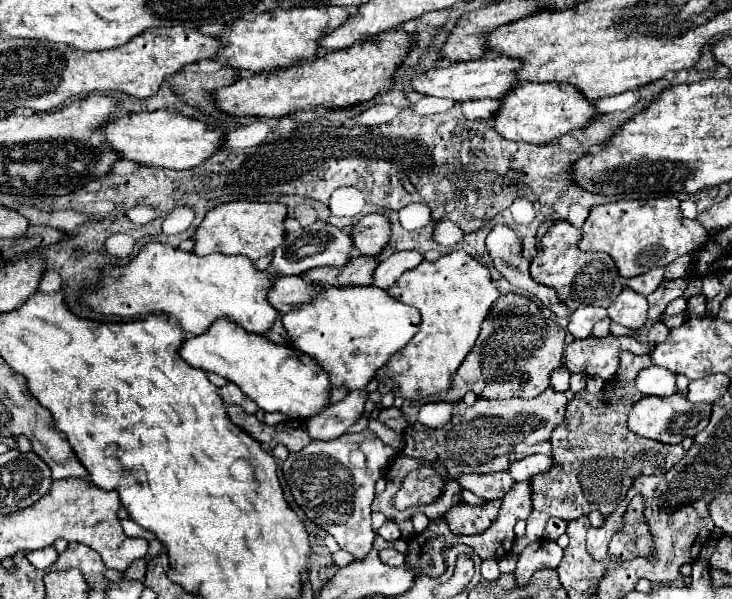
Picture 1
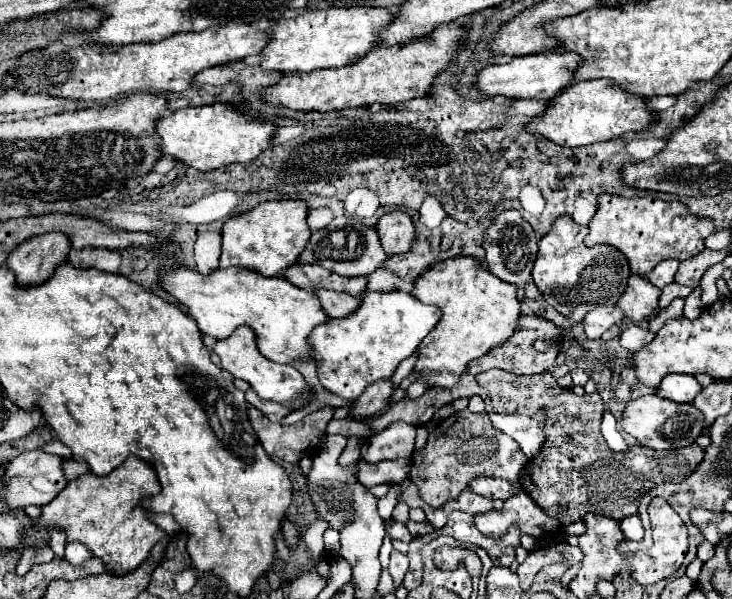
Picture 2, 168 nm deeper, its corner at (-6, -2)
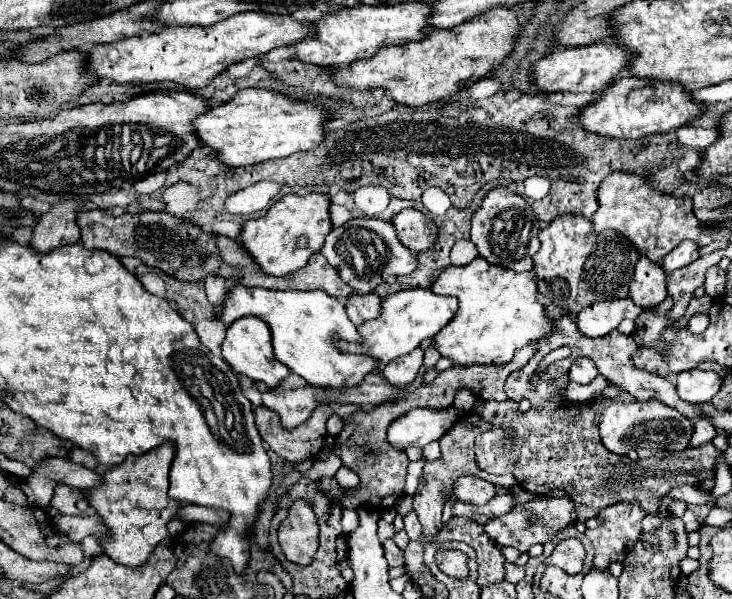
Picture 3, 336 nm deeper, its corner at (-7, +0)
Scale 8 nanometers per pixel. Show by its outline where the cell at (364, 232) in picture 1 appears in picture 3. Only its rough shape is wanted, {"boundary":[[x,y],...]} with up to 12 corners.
{"boundary":[[417,209],[391,223],[411,253],[429,249],[437,225]]}

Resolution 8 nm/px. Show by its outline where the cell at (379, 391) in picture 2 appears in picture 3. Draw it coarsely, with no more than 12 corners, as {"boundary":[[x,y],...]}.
{"boundary":[[423,349],[391,361],[383,377],[393,387],[415,381]]}

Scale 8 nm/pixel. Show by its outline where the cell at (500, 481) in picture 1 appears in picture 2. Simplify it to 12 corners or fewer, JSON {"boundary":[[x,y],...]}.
{"boundary":[[478,477],[470,491],[488,499],[508,499],[510,481]]}

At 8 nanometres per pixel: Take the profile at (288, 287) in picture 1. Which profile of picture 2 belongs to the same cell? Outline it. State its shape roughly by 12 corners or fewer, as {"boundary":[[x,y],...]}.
{"boundary":[[316,291],[324,311],[332,319],[354,313],[362,297]]}

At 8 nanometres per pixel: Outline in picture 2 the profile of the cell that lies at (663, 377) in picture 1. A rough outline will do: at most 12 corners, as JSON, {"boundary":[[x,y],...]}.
{"boundary":[[666,375],[658,395],[692,403],[702,391],[694,375]]}

